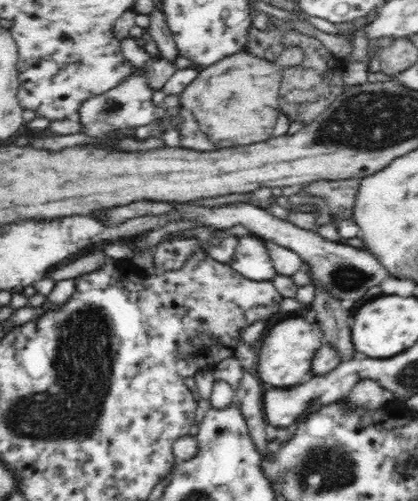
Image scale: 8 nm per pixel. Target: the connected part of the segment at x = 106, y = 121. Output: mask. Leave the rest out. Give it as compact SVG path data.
M136 68L136 72L126 76L118 86L114 86L102 94L90 96L88 100L84 100L80 104L78 113L74 117L82 123L82 132L80 133L98 138L115 132L118 138L126 135L130 128L145 124L153 125L155 121L164 119L166 117L165 110L152 103L152 92L145 72L141 68Z

